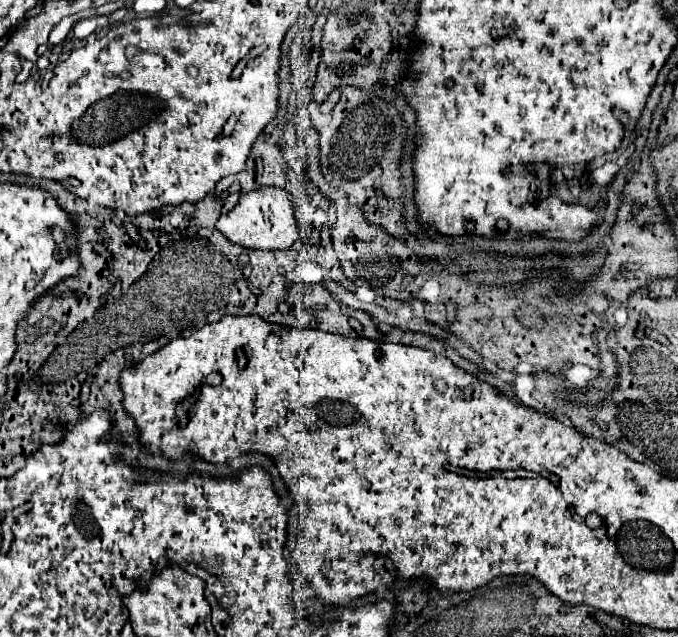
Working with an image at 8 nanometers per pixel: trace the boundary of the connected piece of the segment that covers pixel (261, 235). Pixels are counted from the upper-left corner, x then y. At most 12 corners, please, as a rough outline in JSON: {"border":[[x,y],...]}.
{"border":[[273,186],[243,194],[215,228],[257,250],[287,250],[316,229],[311,198],[299,226],[291,194]]}

